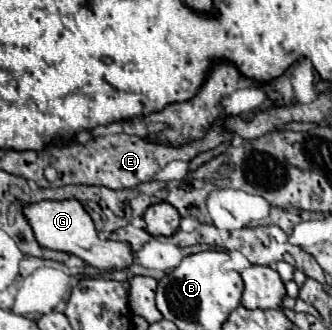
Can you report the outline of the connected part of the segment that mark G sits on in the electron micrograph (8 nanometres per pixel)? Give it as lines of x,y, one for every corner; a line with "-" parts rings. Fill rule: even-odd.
64,199
64,201
40,201
24,207
24,217
28,219
36,241
52,251
64,251
70,255
80,257
84,263
98,267
98,269
124,269
132,263
132,253
126,243
116,241
102,241
94,227
92,217
82,207
78,199

